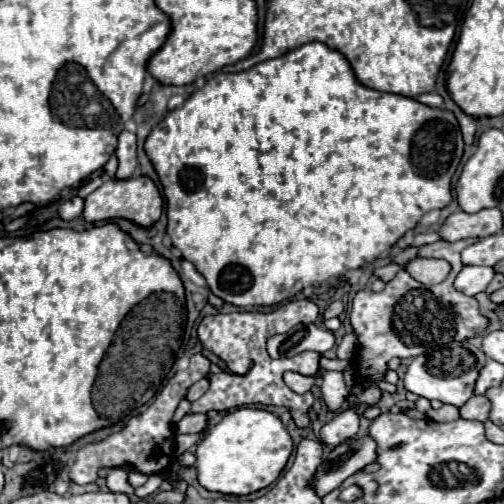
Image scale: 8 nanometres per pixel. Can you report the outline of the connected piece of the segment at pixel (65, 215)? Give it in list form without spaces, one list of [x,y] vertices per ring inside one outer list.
[[[73,196],[69,200],[65,200],[61,206],[59,206],[59,216],[63,220],[75,220],[83,214],[83,200],[79,196]]]

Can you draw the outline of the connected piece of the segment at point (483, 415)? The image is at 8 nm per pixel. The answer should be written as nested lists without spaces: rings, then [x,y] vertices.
[[[471,396],[467,400],[465,406],[459,408],[461,418],[465,420],[477,420],[477,422],[487,422],[489,420],[489,412],[491,412],[491,404],[485,396]]]

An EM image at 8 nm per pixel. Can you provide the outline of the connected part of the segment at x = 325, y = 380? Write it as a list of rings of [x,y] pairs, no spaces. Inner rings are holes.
[[[327,372],[321,378],[321,394],[323,394],[323,400],[325,400],[327,408],[333,414],[337,414],[341,410],[343,402],[349,396],[349,392],[345,388],[345,382],[343,382],[343,372]]]

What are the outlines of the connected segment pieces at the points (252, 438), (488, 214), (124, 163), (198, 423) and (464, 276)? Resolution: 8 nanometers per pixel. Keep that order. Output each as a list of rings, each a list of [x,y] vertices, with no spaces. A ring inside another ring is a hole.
[[[239,408],[223,414],[223,418],[207,430],[197,444],[197,480],[211,492],[227,496],[247,496],[263,490],[277,480],[293,450],[293,442],[283,422],[261,408]]]
[[[487,208],[485,212],[455,212],[451,214],[443,226],[439,228],[439,234],[443,240],[461,240],[461,238],[485,238],[499,234],[503,230],[503,214],[499,208]]]
[[[123,130],[119,136],[119,146],[117,146],[117,158],[119,158],[119,168],[115,172],[117,180],[129,180],[139,162],[137,162],[137,142],[135,142],[135,134]]]
[[[187,414],[183,420],[177,422],[177,434],[191,434],[191,432],[205,432],[209,428],[207,414]]]
[[[463,266],[459,276],[455,278],[455,288],[459,292],[465,292],[467,296],[475,296],[479,292],[485,292],[489,282],[493,280],[495,270],[487,266]]]

